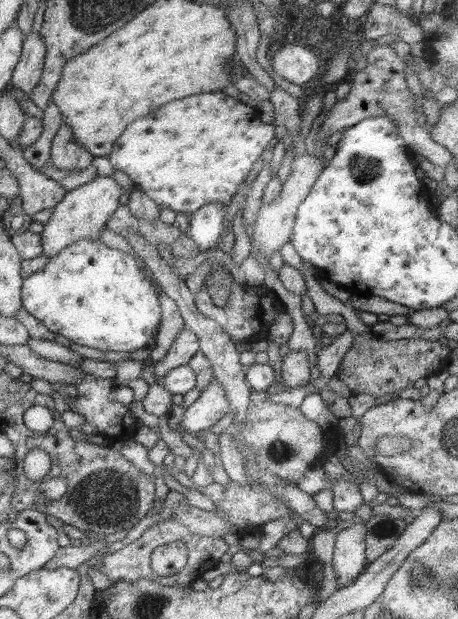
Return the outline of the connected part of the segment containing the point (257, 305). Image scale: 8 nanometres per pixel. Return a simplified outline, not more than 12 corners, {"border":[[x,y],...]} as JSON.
{"border":[[233,280],[227,304],[206,311],[207,281],[196,307],[238,341],[266,339],[283,305],[265,285]]}

